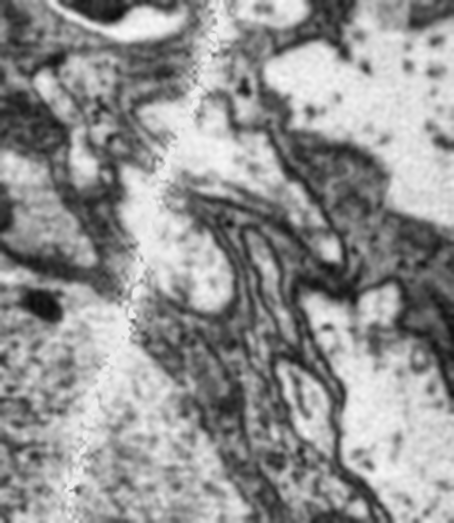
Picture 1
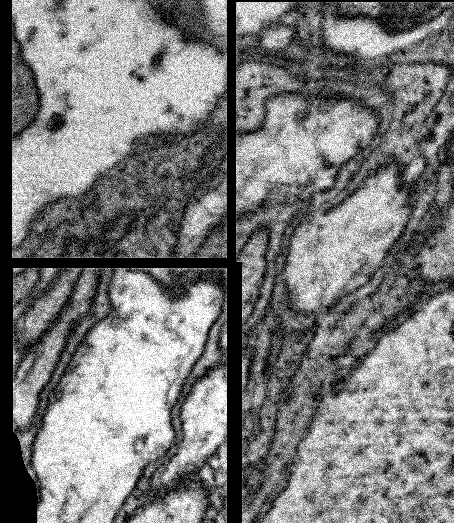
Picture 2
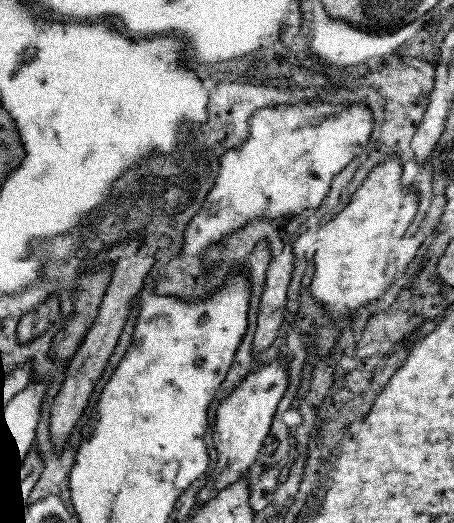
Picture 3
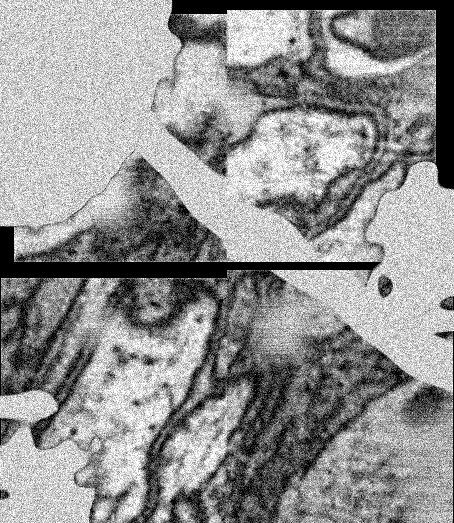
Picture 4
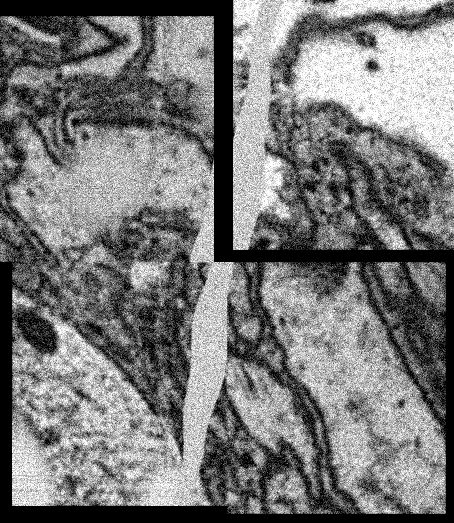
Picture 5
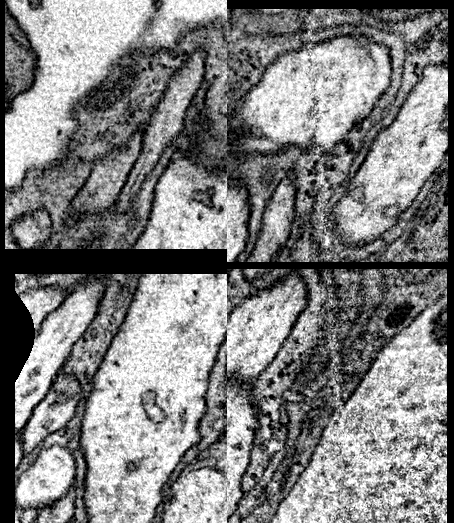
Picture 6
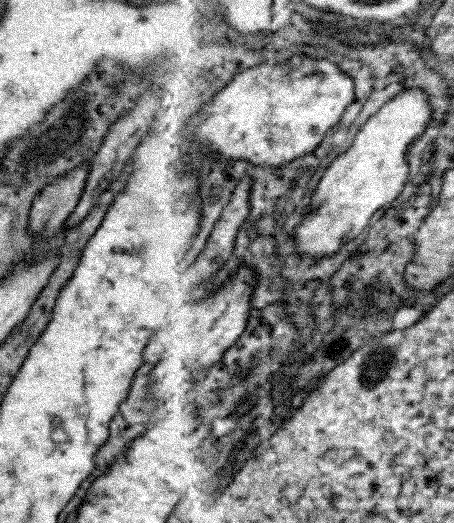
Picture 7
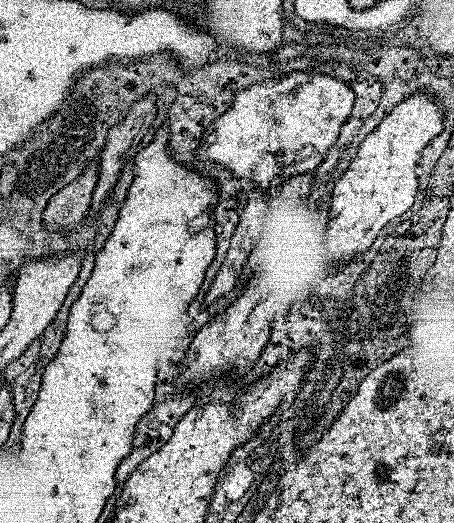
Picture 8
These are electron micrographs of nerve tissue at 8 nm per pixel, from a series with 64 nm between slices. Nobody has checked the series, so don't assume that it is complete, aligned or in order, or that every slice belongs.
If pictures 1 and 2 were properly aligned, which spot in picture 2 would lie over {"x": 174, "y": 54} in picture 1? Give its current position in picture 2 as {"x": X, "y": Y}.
{"x": 329, "y": 76}

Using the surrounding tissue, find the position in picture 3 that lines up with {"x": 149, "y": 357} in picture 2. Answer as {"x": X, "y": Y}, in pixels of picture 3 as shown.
{"x": 177, "y": 385}

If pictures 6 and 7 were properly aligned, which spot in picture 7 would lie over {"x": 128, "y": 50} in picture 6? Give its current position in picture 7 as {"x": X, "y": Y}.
{"x": 76, "y": 101}

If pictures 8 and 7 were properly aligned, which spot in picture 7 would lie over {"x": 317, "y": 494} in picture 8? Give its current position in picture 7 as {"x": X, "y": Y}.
{"x": 289, "y": 471}

